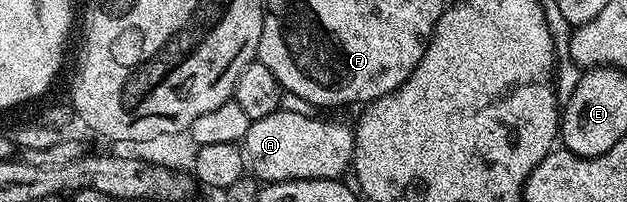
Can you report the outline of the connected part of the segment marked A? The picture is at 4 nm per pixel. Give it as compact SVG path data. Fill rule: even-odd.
M279 110L259 120L251 120L244 141L249 171L259 181L337 180L347 175L354 163L354 131L338 120L317 120L302 112Z

